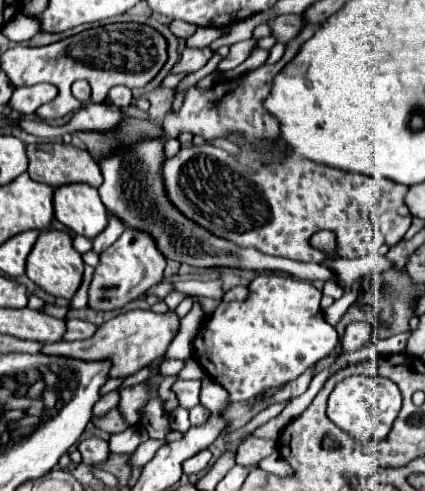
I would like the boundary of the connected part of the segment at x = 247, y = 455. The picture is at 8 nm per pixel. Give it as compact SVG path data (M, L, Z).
M248 435L240 445L238 445L238 453L236 453L236 463L242 467L258 467L258 463L276 453L278 451L278 443L274 439L258 439L254 435Z

